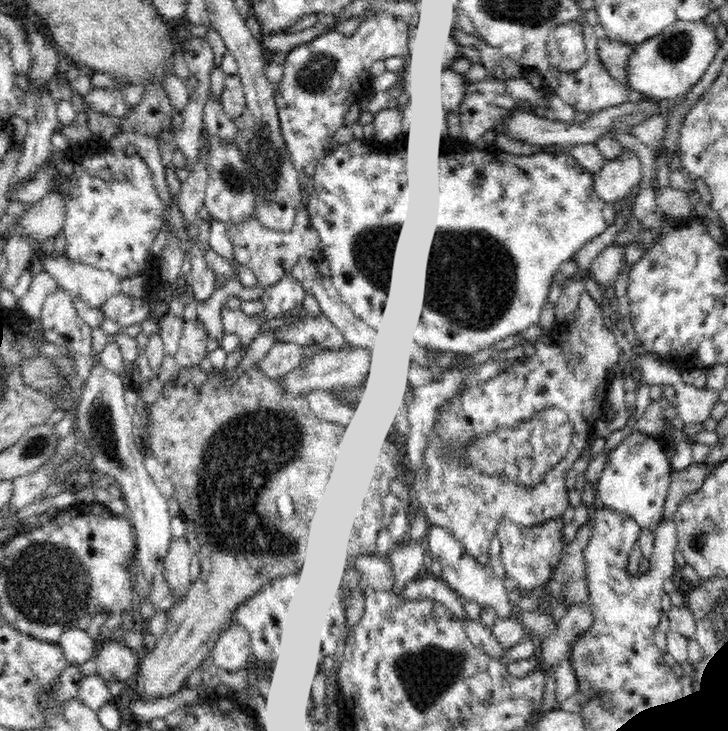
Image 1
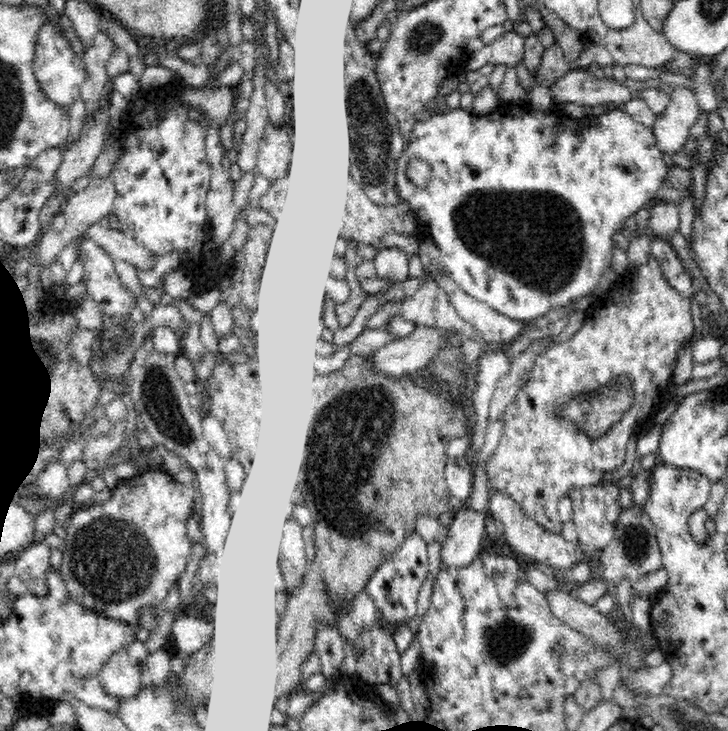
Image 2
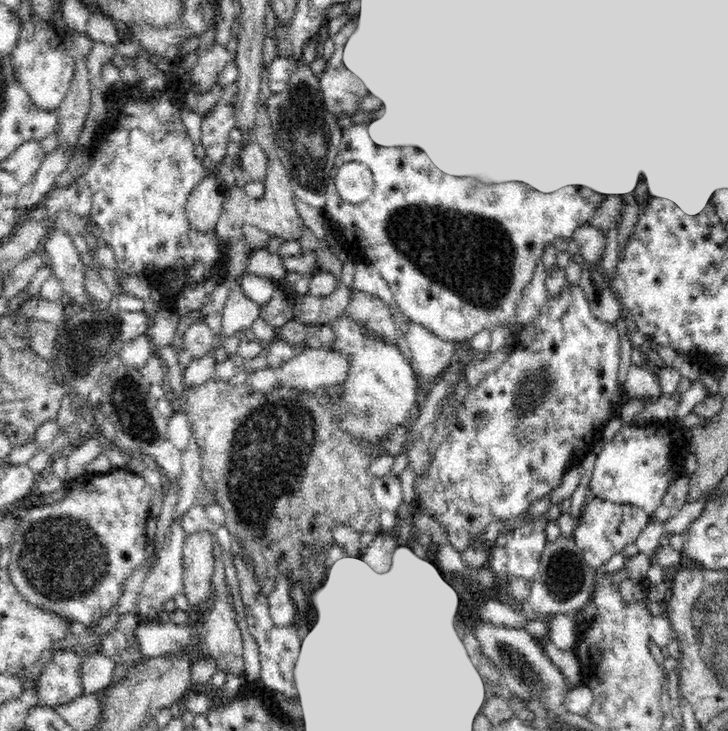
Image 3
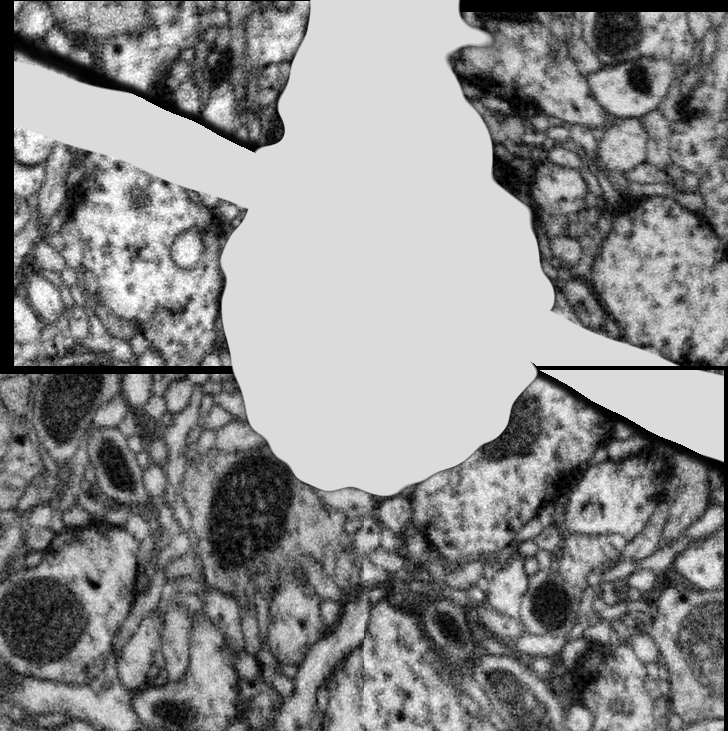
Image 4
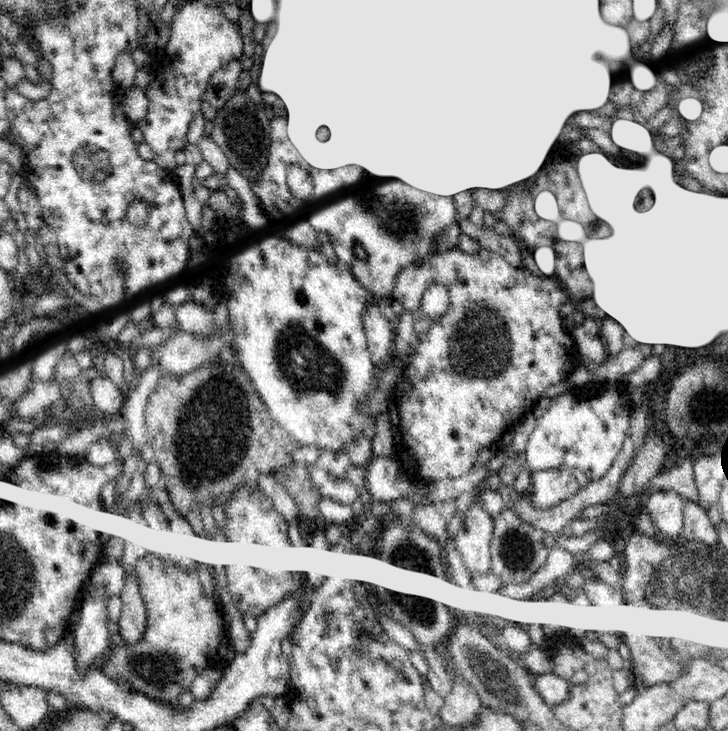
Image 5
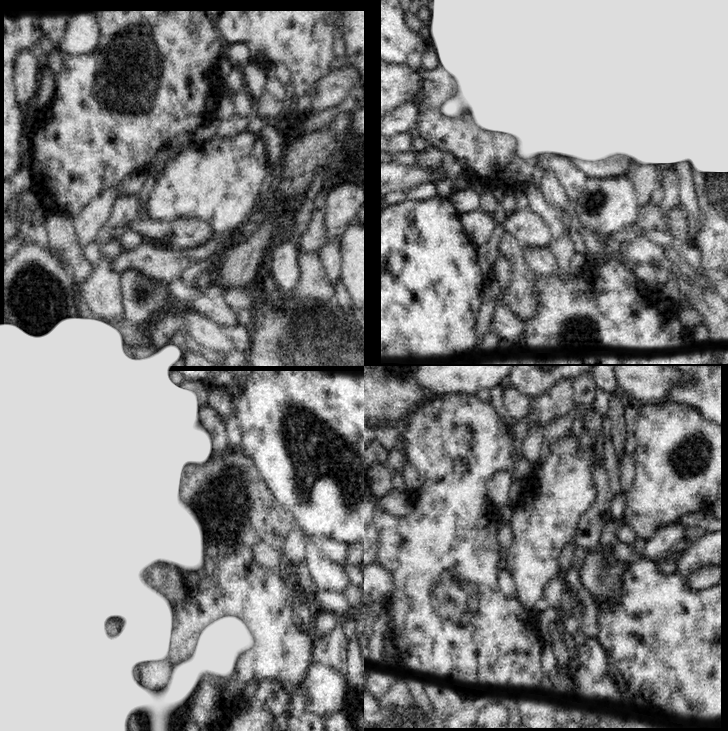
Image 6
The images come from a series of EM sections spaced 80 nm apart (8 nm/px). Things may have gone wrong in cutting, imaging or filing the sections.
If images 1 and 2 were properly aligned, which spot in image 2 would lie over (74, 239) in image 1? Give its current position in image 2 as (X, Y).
(126, 209)

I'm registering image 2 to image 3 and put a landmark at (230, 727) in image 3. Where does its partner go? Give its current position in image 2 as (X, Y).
(335, 727)

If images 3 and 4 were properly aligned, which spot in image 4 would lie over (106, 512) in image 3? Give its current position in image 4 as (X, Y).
(90, 568)

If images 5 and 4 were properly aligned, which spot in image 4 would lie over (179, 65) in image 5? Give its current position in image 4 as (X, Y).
(236, 63)

